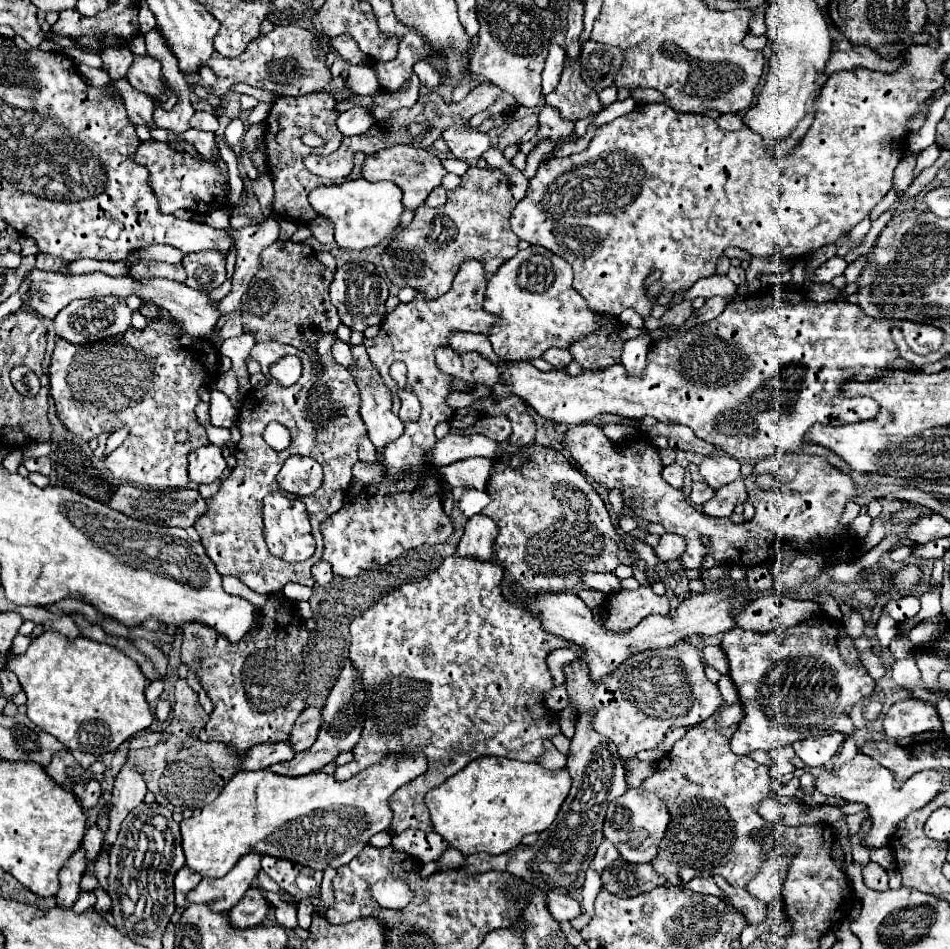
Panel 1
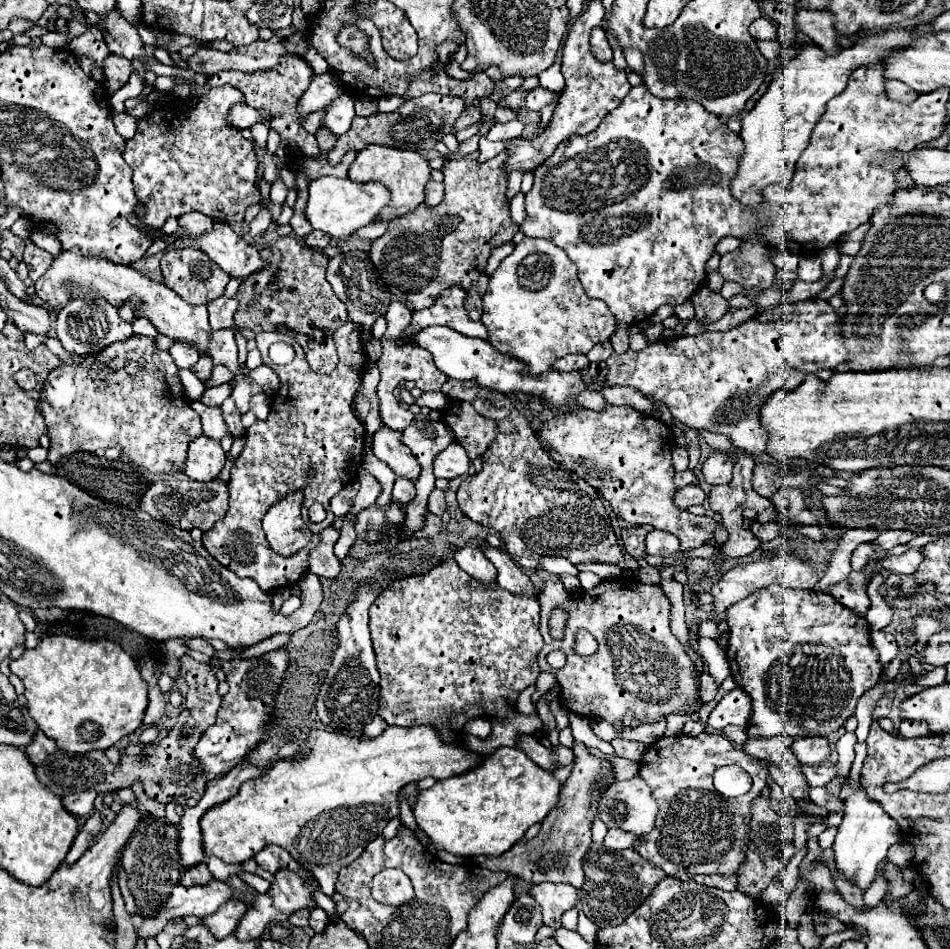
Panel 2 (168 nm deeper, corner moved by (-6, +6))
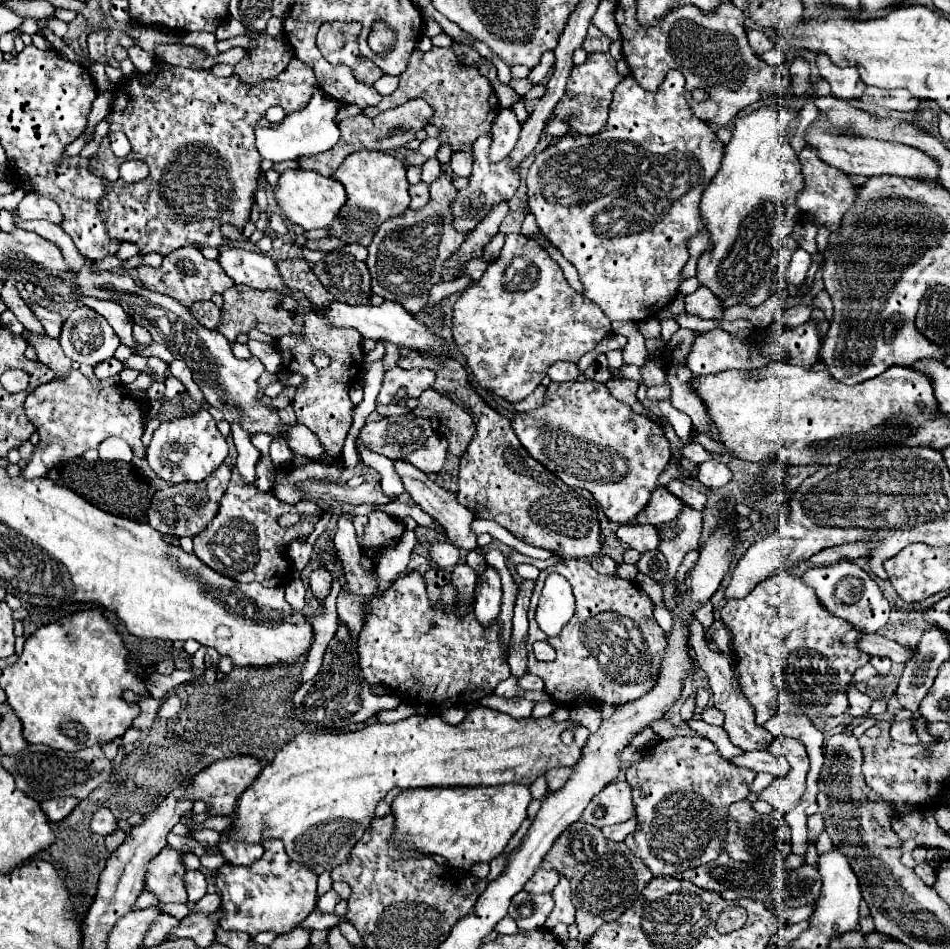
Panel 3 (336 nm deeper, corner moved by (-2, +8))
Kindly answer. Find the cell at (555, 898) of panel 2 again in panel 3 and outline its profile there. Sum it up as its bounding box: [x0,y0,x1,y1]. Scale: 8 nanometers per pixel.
[525,870,559,892]

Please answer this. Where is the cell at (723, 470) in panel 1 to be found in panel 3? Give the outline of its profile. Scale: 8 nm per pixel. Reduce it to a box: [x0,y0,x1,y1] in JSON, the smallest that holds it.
[697,460,731,488]

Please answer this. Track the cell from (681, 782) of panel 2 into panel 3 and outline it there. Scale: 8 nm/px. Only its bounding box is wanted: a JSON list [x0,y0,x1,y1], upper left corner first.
[625,736,755,876]

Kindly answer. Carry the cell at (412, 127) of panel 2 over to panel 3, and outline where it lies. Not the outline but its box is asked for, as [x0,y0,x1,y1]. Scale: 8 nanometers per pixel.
[299,98,435,176]

